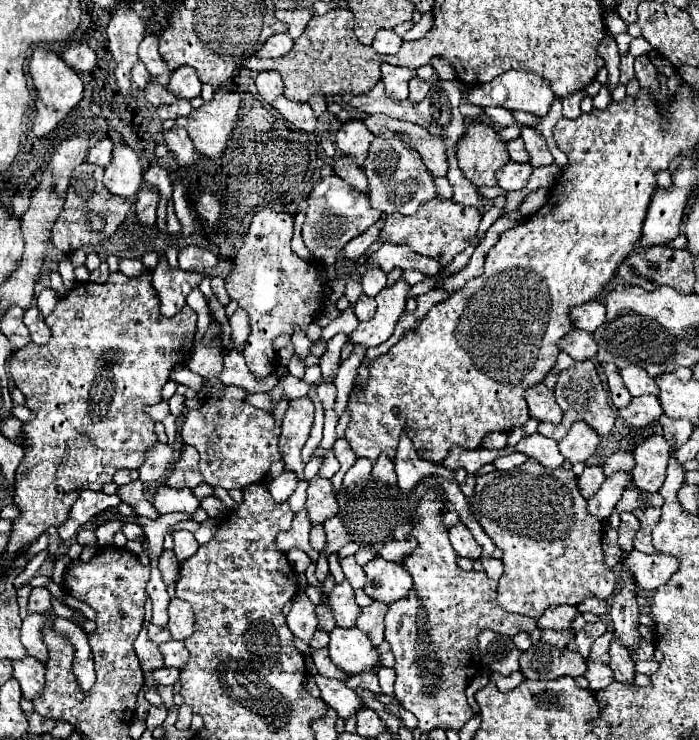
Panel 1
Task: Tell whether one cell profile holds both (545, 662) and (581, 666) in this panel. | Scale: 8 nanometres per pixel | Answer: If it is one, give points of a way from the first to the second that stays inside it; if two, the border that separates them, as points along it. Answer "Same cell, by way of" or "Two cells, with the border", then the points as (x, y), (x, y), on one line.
Same cell, by way of (562, 668)

